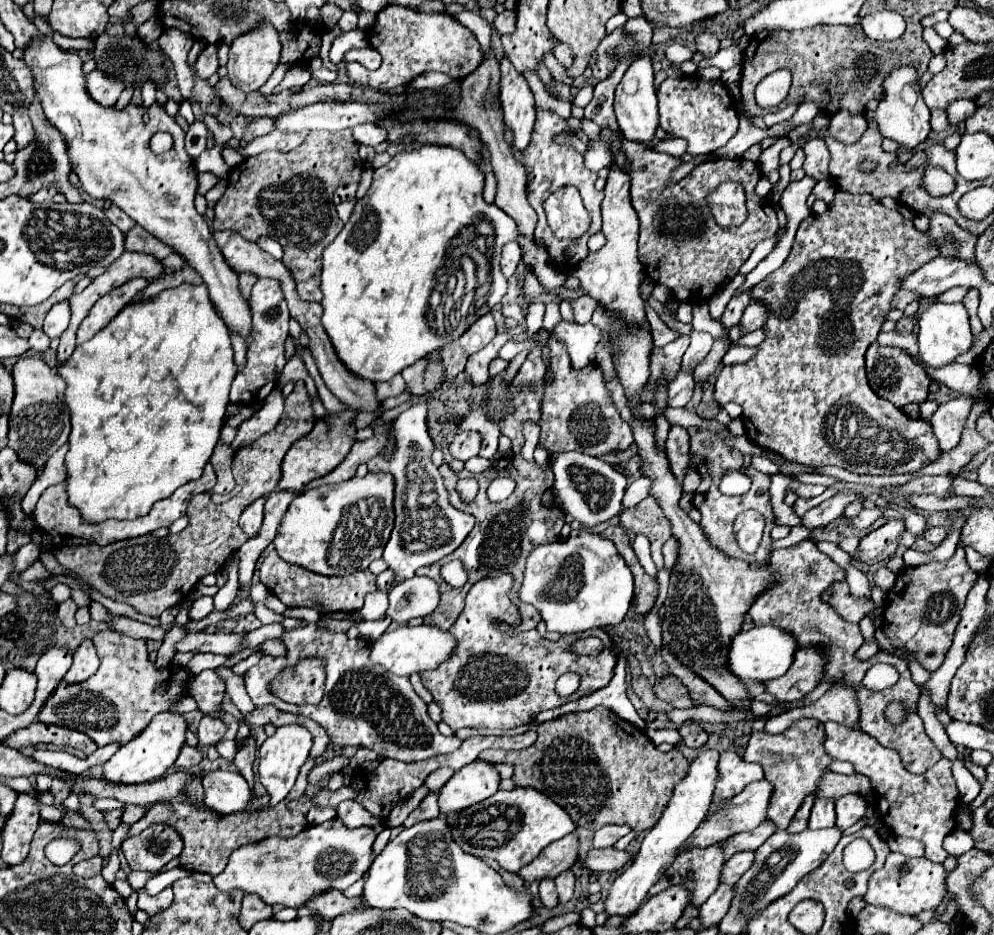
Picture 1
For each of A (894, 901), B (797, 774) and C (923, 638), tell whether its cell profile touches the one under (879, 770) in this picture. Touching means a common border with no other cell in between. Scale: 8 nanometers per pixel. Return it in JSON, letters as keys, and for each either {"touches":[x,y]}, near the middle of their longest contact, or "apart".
{"A":{"touches":[932,860]},"B":{"touches":[823,743]},"C":"apart"}

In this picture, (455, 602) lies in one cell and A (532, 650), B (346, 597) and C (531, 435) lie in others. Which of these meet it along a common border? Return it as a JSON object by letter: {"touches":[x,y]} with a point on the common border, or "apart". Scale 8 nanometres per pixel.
{"A":{"touches":[469,590]},"B":"apart","C":{"touches":[524,459]}}

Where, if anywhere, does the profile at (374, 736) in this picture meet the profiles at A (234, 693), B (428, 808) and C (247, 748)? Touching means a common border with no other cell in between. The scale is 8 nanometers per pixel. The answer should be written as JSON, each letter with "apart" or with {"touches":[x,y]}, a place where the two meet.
{"A":{"touches":[247,692]},"B":"apart","C":"apart"}

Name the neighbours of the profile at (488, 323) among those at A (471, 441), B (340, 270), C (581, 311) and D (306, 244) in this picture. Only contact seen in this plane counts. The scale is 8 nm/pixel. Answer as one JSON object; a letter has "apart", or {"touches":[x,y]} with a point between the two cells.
{"A":"apart","B":{"touches":[473,323]},"C":"apart","D":"apart"}

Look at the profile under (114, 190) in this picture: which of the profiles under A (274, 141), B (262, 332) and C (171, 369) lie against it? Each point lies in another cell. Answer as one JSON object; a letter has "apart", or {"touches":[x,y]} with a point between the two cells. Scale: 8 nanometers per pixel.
{"A":"apart","B":{"touches":[251,318]},"C":{"touches":[216,308]}}

